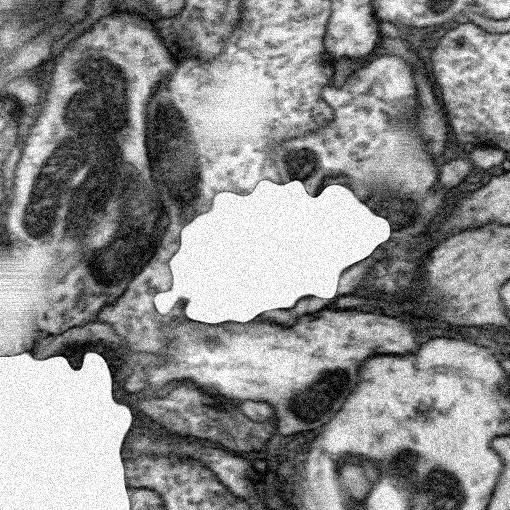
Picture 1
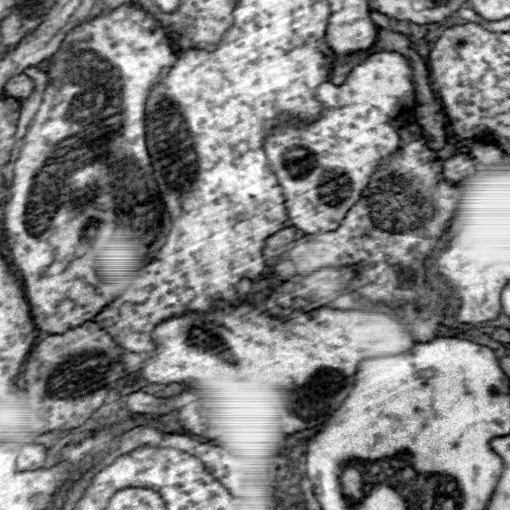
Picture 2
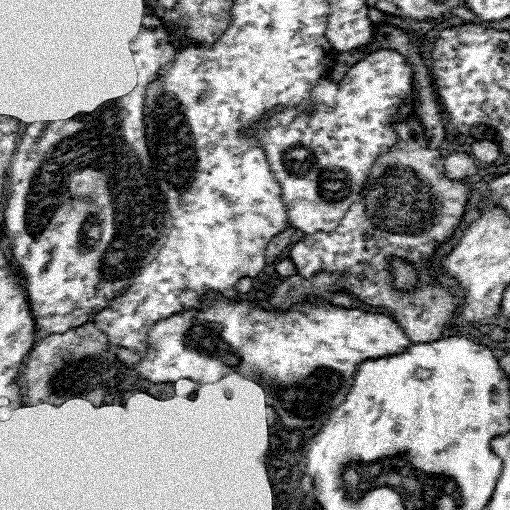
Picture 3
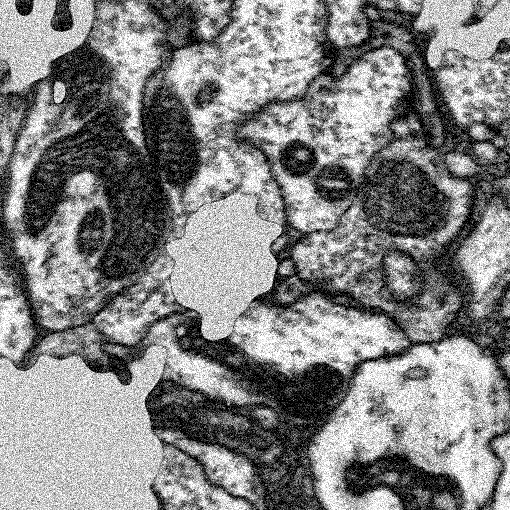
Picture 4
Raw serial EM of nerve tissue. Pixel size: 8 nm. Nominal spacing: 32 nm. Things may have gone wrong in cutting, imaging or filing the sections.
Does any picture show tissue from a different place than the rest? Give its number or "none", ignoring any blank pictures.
none

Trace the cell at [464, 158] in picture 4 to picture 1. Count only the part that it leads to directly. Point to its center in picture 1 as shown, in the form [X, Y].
[453, 173]

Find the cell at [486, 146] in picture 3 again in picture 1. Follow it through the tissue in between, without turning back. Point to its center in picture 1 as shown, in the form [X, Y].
[487, 159]

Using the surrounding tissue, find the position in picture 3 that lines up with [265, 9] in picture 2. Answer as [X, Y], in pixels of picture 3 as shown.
[265, 9]

